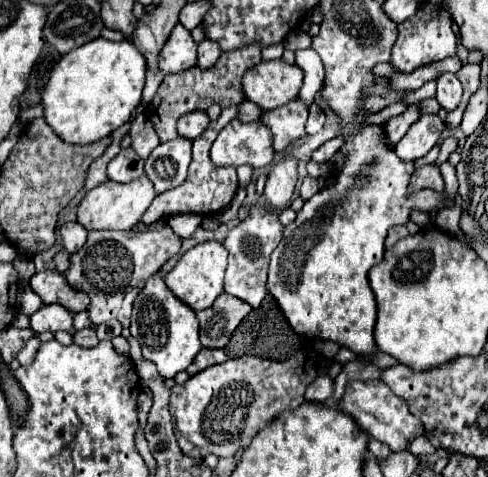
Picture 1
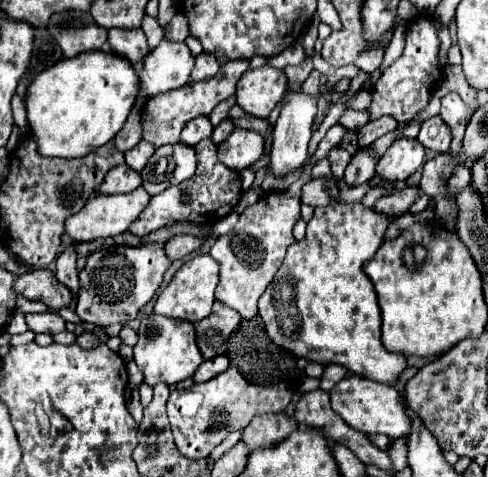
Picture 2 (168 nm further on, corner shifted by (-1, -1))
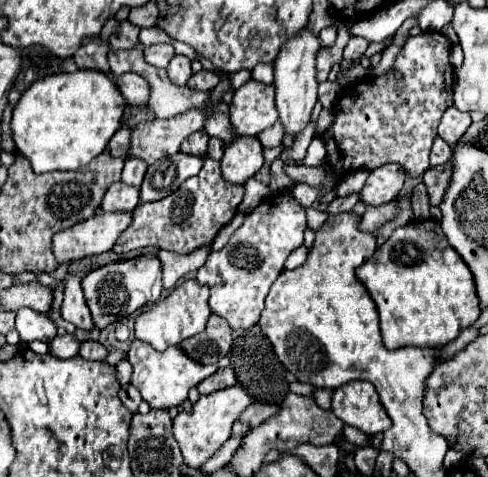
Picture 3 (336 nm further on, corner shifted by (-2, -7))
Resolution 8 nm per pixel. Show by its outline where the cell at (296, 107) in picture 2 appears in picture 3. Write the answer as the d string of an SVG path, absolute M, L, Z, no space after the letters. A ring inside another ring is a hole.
M302 29L298 37L294 37L290 43L284 43L284 49L280 51L278 59L274 61L274 87L276 87L276 107L280 115L280 123L284 125L284 133L298 137L300 131L304 131L310 123L312 109L316 105L316 51L320 49L318 39L308 31Z

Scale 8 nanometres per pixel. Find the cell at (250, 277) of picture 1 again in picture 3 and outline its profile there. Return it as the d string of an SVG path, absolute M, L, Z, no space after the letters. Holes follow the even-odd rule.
M290 191L268 195L252 213L248 213L230 241L220 251L212 251L206 263L198 269L198 283L210 287L212 313L224 317L232 329L246 331L256 325L270 285L284 271L288 255L302 245L304 229L304 207L292 197Z

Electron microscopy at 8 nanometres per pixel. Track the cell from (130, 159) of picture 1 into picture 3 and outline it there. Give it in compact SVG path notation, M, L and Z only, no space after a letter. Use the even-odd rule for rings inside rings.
M118 181L118 183L112 183L112 187L108 187L102 199L102 209L104 211L134 211L138 203L140 203L138 189Z

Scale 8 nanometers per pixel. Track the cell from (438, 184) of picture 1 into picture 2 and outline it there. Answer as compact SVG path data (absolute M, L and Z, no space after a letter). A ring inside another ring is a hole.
M405 187L393 195L387 195L387 197L379 197L377 203L373 205L373 209L381 215L387 215L387 217L399 217L403 213L407 213L409 205L419 197L419 189L411 189L411 187Z

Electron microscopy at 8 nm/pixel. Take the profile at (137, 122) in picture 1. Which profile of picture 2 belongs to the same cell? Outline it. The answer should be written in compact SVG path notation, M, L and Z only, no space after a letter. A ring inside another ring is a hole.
M141 141L139 145L135 145L131 151L125 153L125 163L133 169L133 171L141 171L145 167L145 163L149 161L151 153L155 151L155 147L147 145L147 141Z

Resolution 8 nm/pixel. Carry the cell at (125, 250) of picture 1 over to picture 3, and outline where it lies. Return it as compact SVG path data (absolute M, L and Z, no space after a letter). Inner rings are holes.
M142 255L136 259L124 259L116 263L108 263L90 271L82 279L82 289L86 303L92 311L92 321L98 329L104 329L112 323L122 321L144 305L152 305L160 299L162 293L162 269L157 257Z

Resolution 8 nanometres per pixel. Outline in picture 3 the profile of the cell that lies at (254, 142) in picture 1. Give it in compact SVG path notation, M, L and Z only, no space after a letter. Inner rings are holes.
M238 137L226 145L220 161L222 175L228 183L244 185L262 167L262 145L258 137Z

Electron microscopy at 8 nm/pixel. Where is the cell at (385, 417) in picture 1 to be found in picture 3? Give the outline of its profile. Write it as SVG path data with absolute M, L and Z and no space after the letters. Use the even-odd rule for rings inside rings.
M352 381L334 389L332 411L346 425L352 425L362 433L384 433L392 421L378 399L378 391L372 383Z

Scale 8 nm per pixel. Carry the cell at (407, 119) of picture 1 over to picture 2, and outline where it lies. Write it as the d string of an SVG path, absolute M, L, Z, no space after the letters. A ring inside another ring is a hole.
M359 149L345 169L345 177L343 177L345 183L349 187L367 183L375 175L375 165L377 165L377 159L373 159L367 149Z

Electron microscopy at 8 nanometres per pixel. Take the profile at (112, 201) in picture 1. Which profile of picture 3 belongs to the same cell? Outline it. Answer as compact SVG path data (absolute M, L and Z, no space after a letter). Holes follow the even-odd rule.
M98 211L92 219L80 221L56 233L52 239L52 251L60 263L100 255L114 247L116 239L130 223L132 213L128 211Z

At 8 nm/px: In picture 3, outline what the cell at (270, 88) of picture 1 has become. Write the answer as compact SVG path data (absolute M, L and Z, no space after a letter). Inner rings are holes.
M250 79L238 91L230 103L230 121L238 135L256 137L264 129L272 127L278 119L274 105L274 85L266 85Z

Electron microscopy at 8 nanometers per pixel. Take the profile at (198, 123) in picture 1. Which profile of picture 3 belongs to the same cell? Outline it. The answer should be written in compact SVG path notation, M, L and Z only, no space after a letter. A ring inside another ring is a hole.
M196 131L192 133L190 137L184 139L182 143L182 149L184 153L190 153L190 155L198 155L198 157L204 157L206 155L206 149L208 149L208 133L206 131Z

